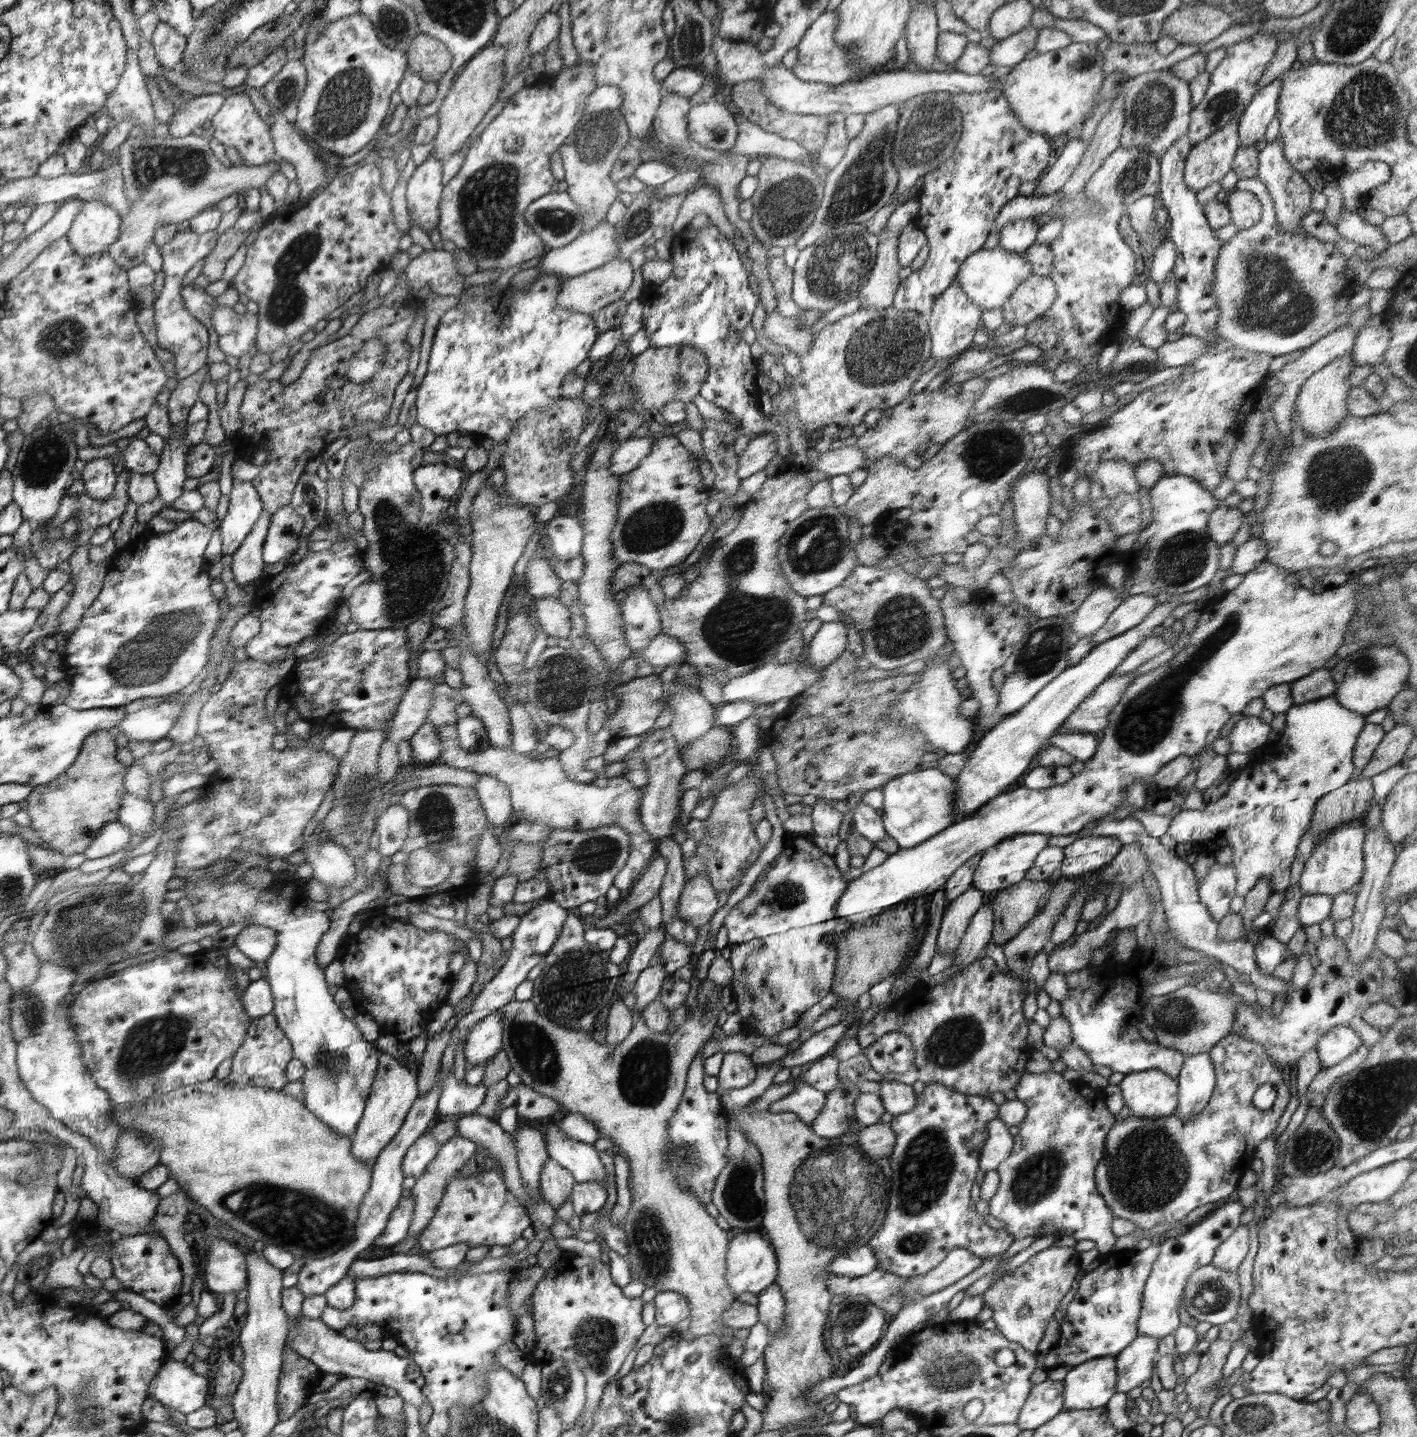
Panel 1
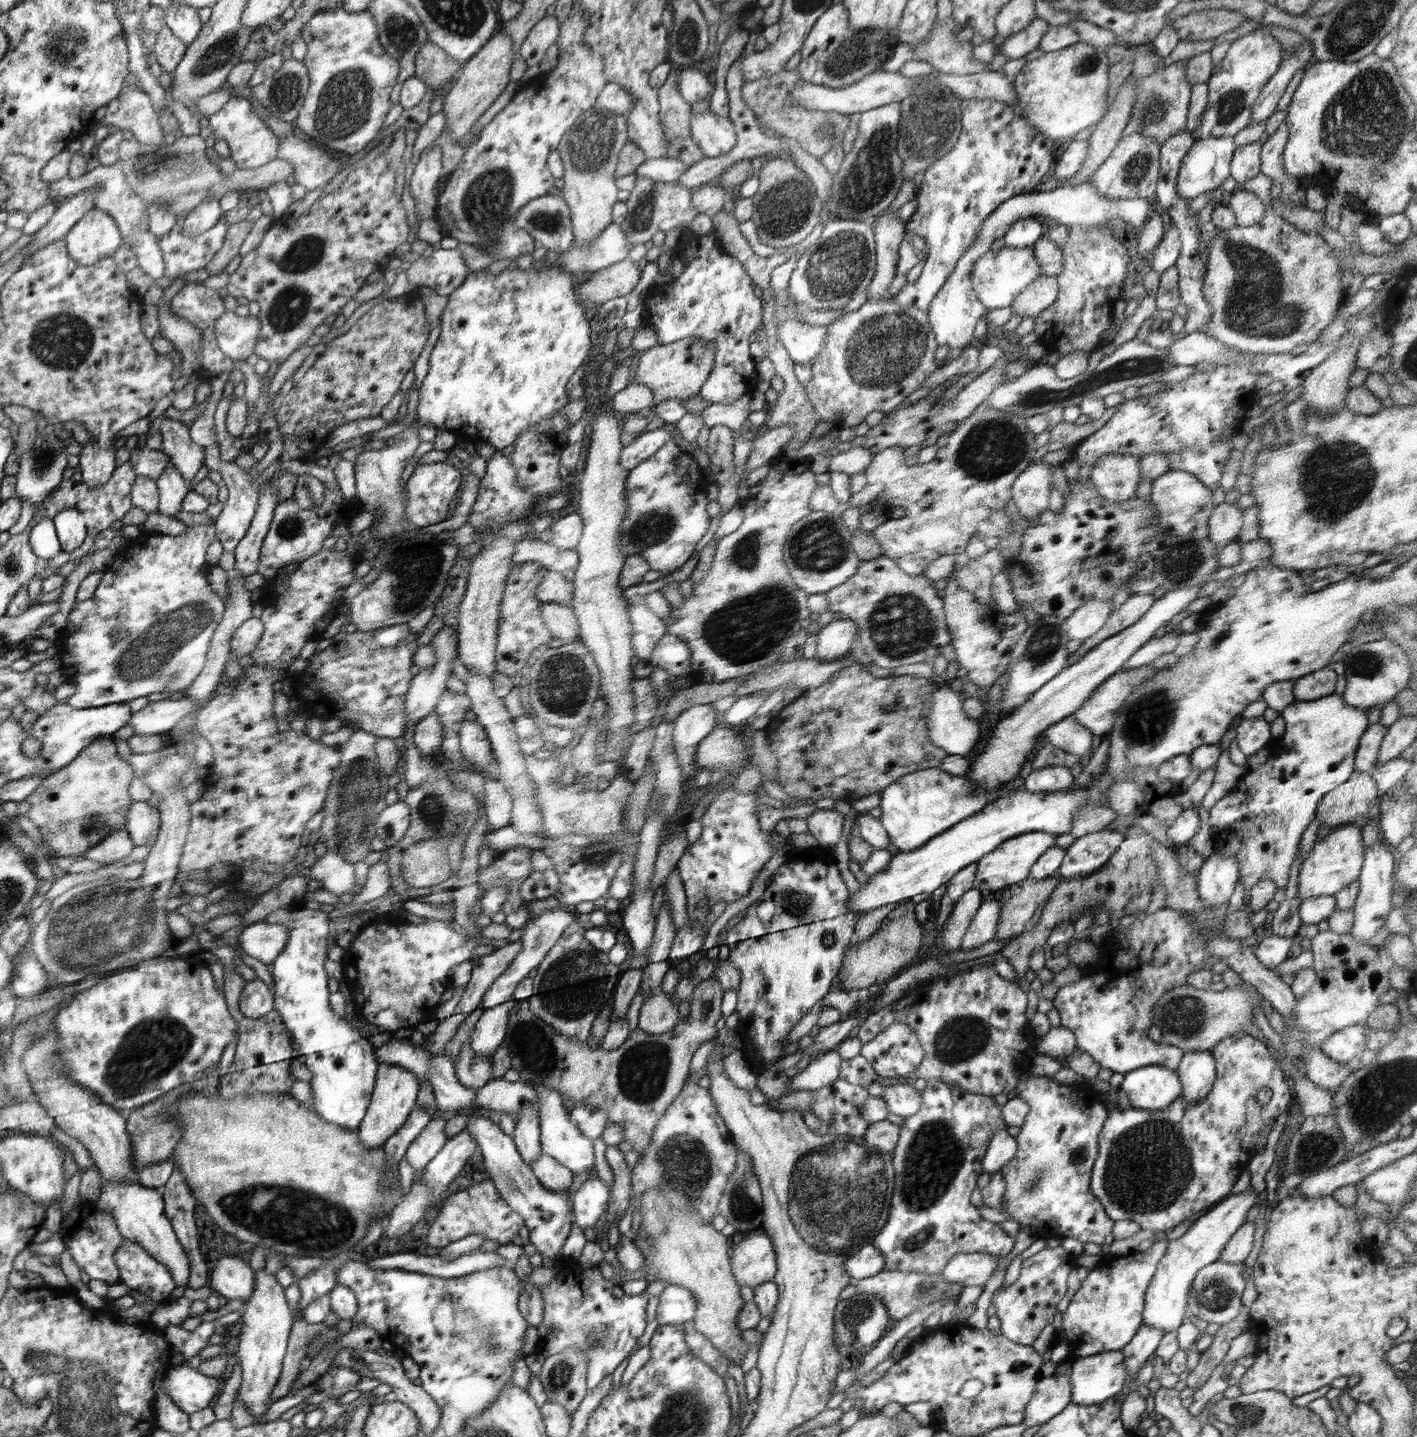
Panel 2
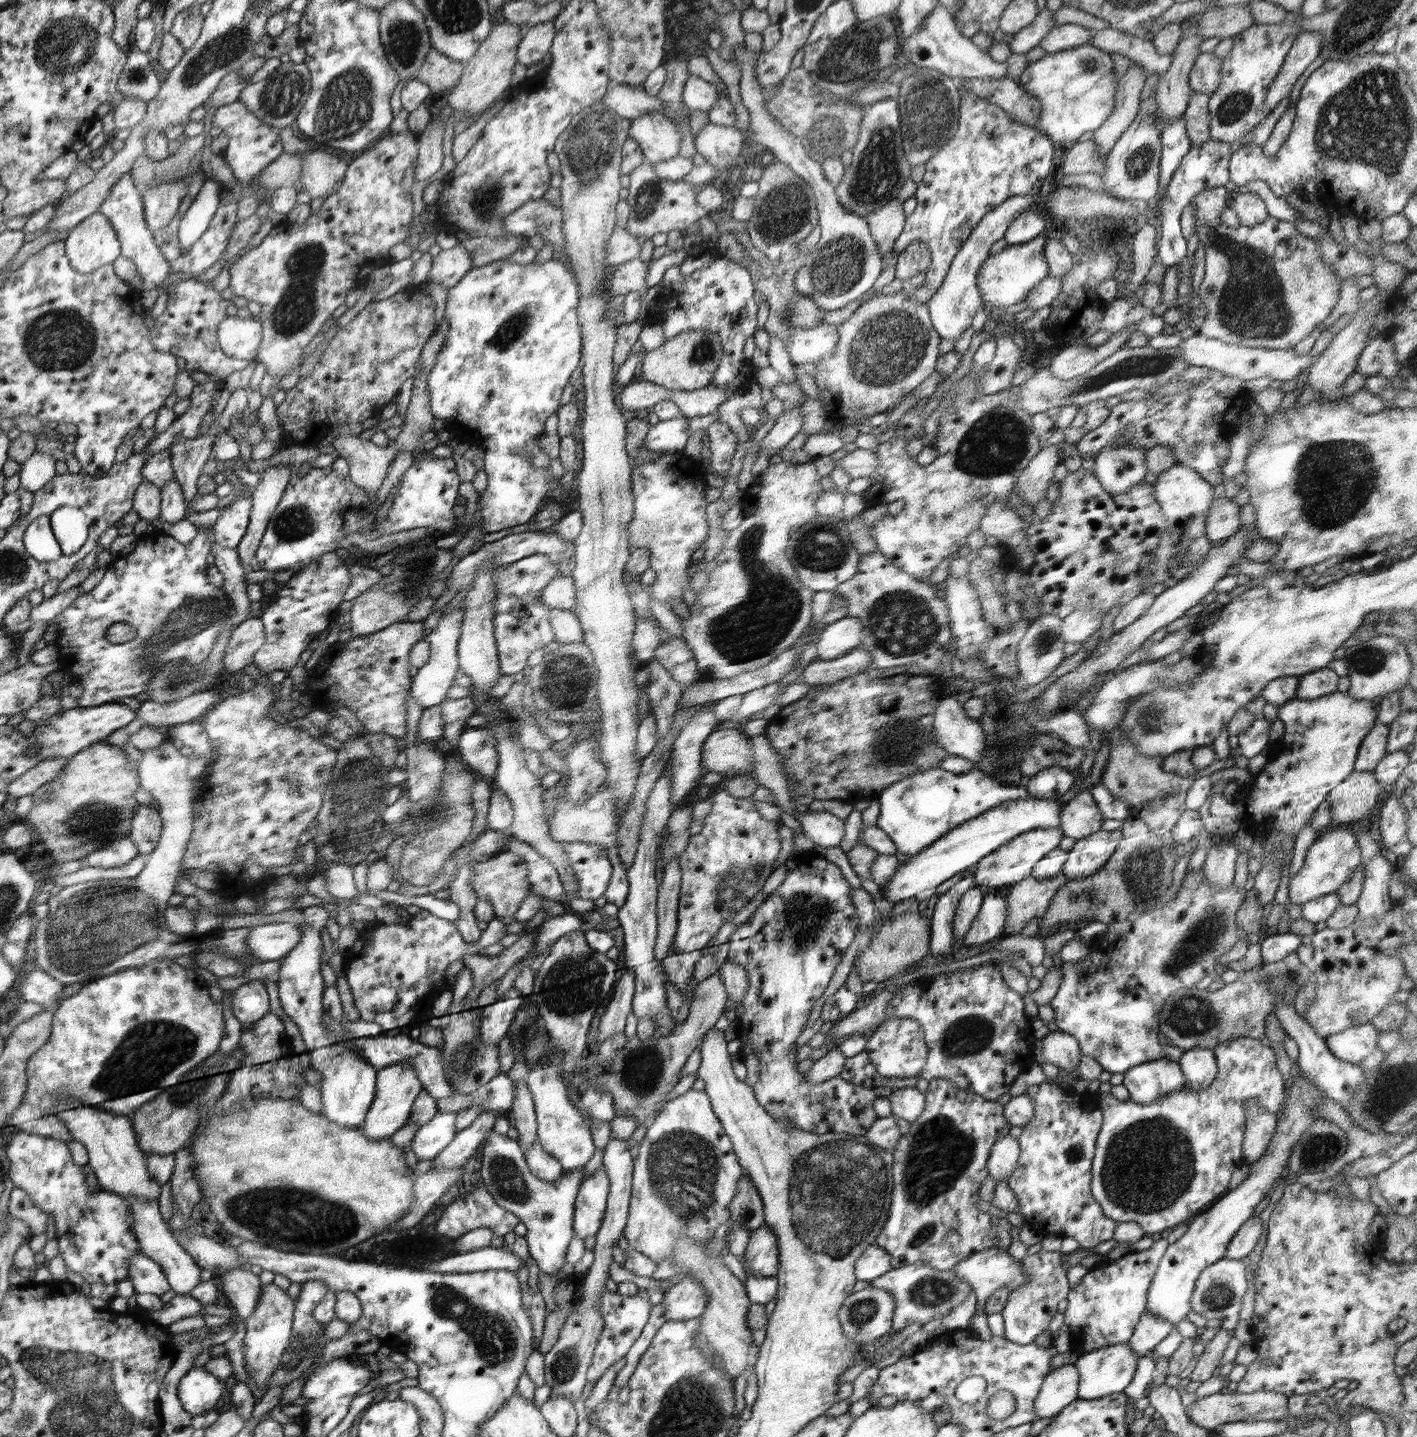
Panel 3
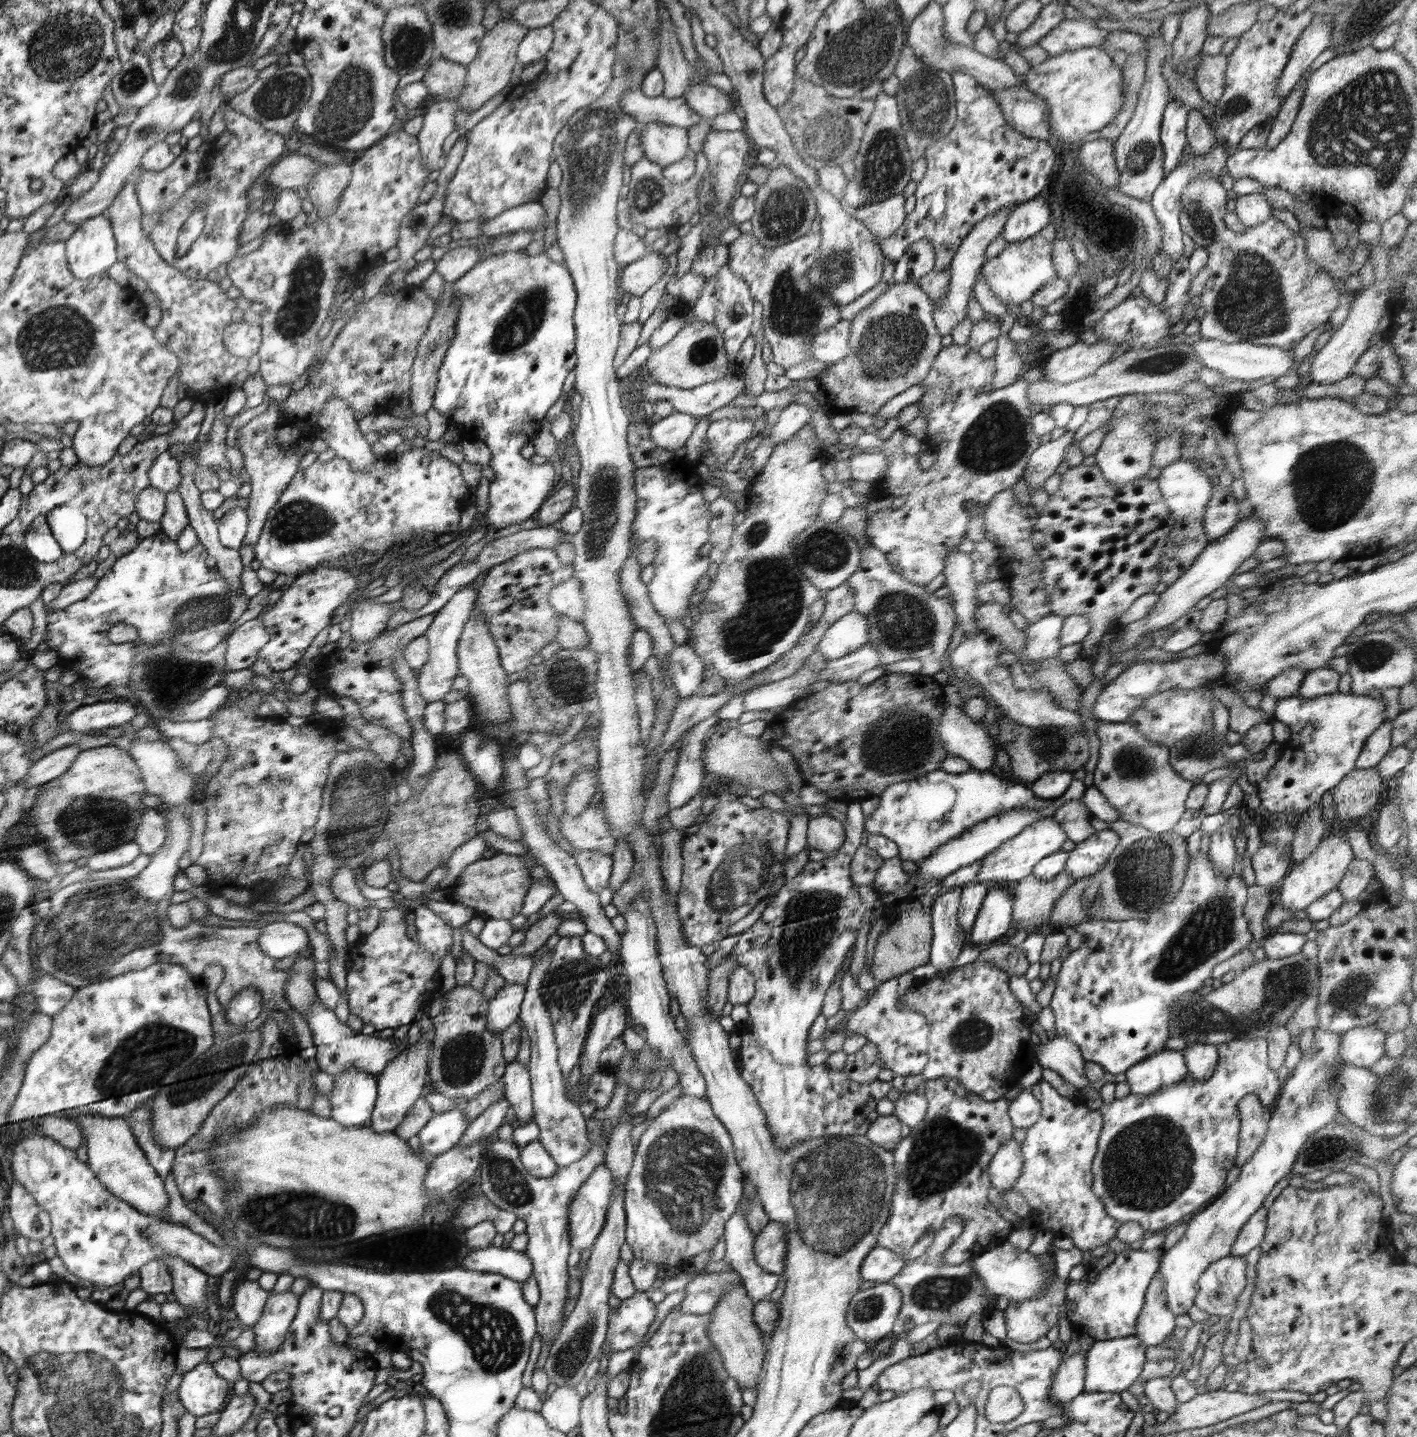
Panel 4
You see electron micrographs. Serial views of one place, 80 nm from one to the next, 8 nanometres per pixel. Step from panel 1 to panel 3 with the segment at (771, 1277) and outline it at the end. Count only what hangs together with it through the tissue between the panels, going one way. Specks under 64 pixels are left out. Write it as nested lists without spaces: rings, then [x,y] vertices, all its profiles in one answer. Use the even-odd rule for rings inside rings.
[[[762,1225],[750,1233],[747,1254],[740,1258],[746,1273],[765,1277],[778,1274],[779,1250],[776,1233],[772,1228]]]

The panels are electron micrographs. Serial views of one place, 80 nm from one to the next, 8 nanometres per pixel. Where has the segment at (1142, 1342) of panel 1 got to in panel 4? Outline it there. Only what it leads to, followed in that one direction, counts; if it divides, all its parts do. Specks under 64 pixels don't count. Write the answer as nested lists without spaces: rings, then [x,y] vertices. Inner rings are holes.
[[[1156,1273],[1148,1285],[1144,1308],[1138,1315],[1134,1335],[1140,1337],[1147,1346],[1158,1346],[1166,1342],[1175,1326],[1175,1314],[1164,1302],[1164,1279]]]

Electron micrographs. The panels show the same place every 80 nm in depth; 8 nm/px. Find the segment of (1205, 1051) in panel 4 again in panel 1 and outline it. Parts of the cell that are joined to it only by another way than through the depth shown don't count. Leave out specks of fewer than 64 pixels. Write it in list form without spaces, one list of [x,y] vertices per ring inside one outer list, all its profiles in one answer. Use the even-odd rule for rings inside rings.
[[[1207,1053],[1188,1056],[1178,1076],[1177,1112],[1183,1121],[1189,1121],[1204,1107],[1208,1106],[1214,1088],[1216,1076],[1212,1060]]]

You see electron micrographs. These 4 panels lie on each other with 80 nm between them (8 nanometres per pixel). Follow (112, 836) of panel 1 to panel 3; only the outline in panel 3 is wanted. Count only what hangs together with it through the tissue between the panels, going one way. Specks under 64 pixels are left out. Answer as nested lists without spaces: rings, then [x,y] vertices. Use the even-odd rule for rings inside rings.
[[[126,835],[124,838],[116,839],[106,843],[98,850],[92,851],[86,857],[89,866],[94,868],[118,868],[128,864],[133,858],[139,855],[134,841]]]

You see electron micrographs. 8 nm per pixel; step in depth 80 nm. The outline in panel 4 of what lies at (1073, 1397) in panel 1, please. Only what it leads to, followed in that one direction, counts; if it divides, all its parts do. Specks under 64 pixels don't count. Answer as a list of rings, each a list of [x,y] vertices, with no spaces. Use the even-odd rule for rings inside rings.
[[[1136,1335],[1112,1340],[1097,1340],[1085,1356],[1084,1391],[1120,1393],[1132,1386],[1144,1368],[1146,1345]]]

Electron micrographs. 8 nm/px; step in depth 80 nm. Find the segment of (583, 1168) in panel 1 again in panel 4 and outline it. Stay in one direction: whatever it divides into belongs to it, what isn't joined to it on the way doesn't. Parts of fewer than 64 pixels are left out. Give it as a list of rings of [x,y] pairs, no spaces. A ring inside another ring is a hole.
[[[553,949],[546,956],[533,960],[533,971],[525,984],[526,992],[521,1004],[520,1018],[524,1029],[531,1034],[530,1039],[530,1064],[528,1074],[531,1077],[531,1090],[533,1101],[533,1120],[538,1123],[540,1132],[538,1140],[544,1145],[544,1149],[550,1153],[558,1167],[570,1166],[578,1160],[582,1160],[592,1143],[588,1139],[586,1131],[586,1118],[580,1107],[567,1099],[567,1090],[562,1076],[561,1068],[557,1064],[558,1048],[550,1022],[550,1012],[541,993],[544,977],[551,967]]]

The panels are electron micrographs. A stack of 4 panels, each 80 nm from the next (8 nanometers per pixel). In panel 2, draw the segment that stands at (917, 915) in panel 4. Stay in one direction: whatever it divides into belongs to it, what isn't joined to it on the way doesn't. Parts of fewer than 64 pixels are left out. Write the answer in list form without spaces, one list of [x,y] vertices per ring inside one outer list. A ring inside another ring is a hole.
[[[908,899],[898,903],[883,920],[880,927],[866,941],[857,945],[853,939],[847,946],[841,966],[840,989],[845,991],[867,989],[872,984],[885,984],[909,967],[910,962],[918,956],[924,940],[922,923],[916,919],[915,903]]]

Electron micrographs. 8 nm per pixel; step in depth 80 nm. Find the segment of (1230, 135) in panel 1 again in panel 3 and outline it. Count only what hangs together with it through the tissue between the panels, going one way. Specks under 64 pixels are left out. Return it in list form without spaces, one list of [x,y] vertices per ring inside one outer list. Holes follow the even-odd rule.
[[[1214,140],[1202,144],[1200,147],[1192,147],[1172,175],[1168,186],[1166,186],[1168,190],[1164,192],[1164,196],[1156,197],[1153,207],[1160,222],[1156,258],[1167,268],[1180,263],[1186,256],[1187,242],[1180,231],[1180,216],[1182,216],[1184,208],[1192,202],[1192,198],[1196,194],[1200,194],[1206,188],[1224,187],[1229,181],[1231,154],[1228,143]]]

